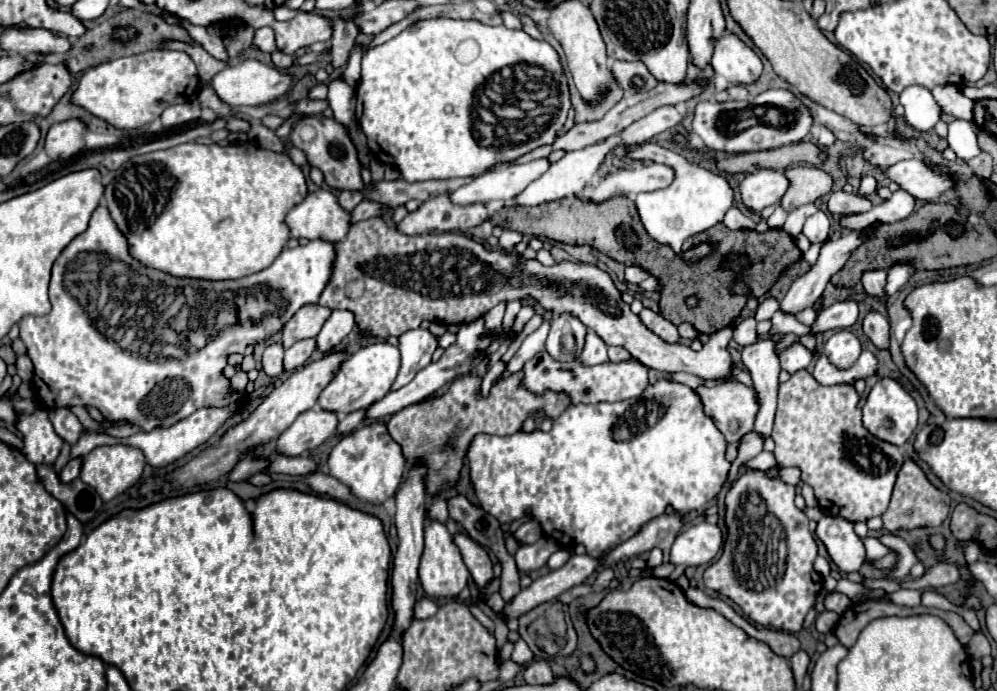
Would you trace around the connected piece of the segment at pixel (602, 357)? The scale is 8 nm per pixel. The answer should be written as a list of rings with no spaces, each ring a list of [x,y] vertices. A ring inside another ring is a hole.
[[[588,333],[586,335],[586,345],[584,351],[580,355],[580,363],[584,367],[592,367],[592,365],[600,365],[608,361],[608,345],[604,345],[604,341],[600,337],[596,337],[596,333]]]

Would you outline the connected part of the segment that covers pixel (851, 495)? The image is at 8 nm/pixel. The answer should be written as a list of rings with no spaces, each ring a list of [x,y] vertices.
[[[808,371],[794,373],[786,383],[778,387],[778,411],[772,431],[774,455],[782,467],[794,465],[802,469],[802,481],[814,489],[818,505],[824,515],[842,517],[846,521],[868,521],[886,511],[890,495],[896,483],[896,475],[904,463],[904,453],[900,447],[880,441],[868,433],[862,425],[862,409],[858,407],[860,395],[854,385],[840,383],[832,387],[816,385],[814,377]]]

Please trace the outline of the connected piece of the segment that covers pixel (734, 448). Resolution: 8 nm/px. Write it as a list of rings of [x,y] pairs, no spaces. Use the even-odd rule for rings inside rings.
[[[722,383],[716,387],[696,387],[694,393],[700,397],[704,405],[704,413],[714,421],[714,425],[720,429],[720,433],[726,439],[726,459],[734,463],[738,455],[738,447],[742,437],[752,429],[752,421],[756,415],[756,395],[752,387],[746,387],[744,383]]]

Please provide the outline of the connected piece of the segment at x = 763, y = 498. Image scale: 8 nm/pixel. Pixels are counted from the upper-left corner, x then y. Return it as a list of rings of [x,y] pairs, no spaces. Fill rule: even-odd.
[[[744,469],[726,493],[724,523],[726,537],[722,555],[704,571],[704,585],[732,599],[754,623],[762,627],[774,627],[784,633],[798,633],[804,625],[804,617],[808,615],[818,593],[822,591],[822,577],[814,571],[818,545],[810,535],[808,517],[794,505],[794,487],[782,483],[780,479],[768,477],[764,471]],[[754,503],[760,503],[760,507],[764,507],[764,511],[772,513],[776,519],[750,519],[752,509],[756,509]]]

